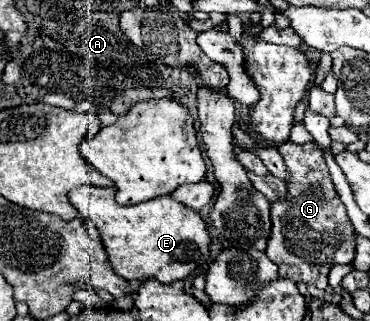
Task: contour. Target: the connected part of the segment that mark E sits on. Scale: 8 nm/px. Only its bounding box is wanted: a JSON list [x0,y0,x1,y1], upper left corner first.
[68,186,212,284]

